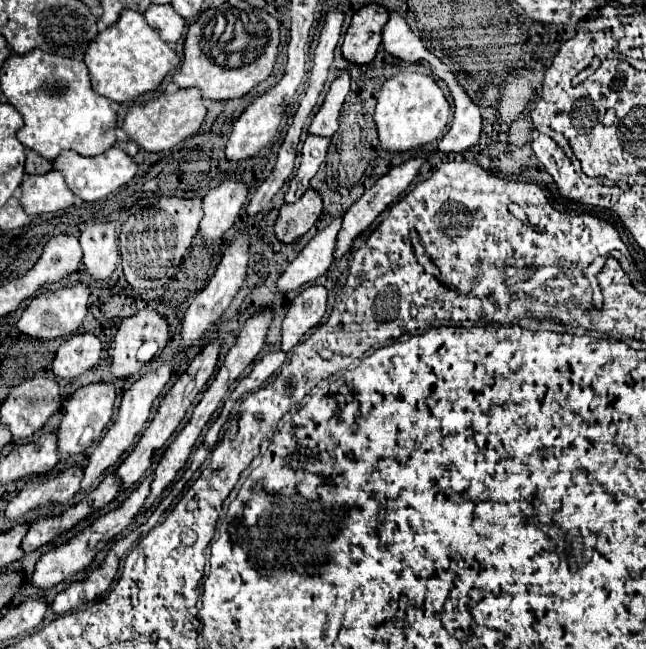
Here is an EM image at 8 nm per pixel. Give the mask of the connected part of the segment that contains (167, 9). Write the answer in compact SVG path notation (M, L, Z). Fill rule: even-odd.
M150 5L144 17L166 43L176 43L186 31L186 21L172 9L172 5Z

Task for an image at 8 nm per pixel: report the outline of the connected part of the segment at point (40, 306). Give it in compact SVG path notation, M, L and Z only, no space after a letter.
M84 283L68 285L66 289L58 289L48 295L40 295L36 299L28 301L28 307L24 309L22 317L18 319L18 329L32 337L32 339L60 339L76 333L88 313L88 297L90 289Z

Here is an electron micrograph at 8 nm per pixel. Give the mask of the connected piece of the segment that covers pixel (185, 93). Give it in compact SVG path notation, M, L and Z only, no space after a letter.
M196 87L178 89L176 93L166 93L154 101L144 103L144 105L134 105L126 115L122 129L128 133L128 137L132 141L136 141L146 151L154 151L154 153L170 151L172 147L176 147L186 137L192 137L198 133L200 125L204 123L206 113L208 111L204 107L202 93Z

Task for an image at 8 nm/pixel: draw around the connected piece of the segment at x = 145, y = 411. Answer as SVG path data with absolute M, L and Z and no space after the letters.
M164 363L164 365L160 365L156 371L152 371L152 373L144 375L144 377L140 377L140 379L122 395L122 403L120 403L118 417L116 417L114 425L106 431L104 439L98 443L98 447L96 447L94 453L92 453L92 457L88 459L90 463L84 467L84 479L82 479L82 483L80 483L80 489L82 489L82 491L88 491L88 489L94 485L94 481L96 481L98 477L102 477L110 467L116 467L116 465L120 463L122 455L132 447L134 437L146 427L148 417L150 417L150 411L152 411L152 403L154 403L154 399L160 395L160 391L166 387L166 383L170 381L170 375L172 375L172 369L170 369L168 363Z

